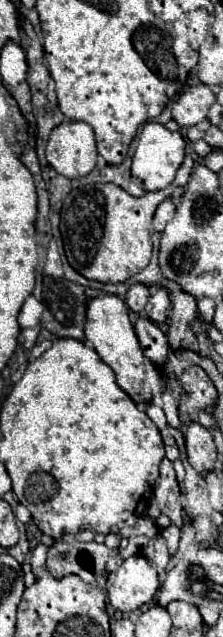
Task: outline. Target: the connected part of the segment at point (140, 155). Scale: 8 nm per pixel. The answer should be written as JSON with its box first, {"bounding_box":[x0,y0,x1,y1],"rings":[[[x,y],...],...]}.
{"bounding_box":[131,122,185,192],"rings":[[[147,122],[141,130],[141,136],[133,154],[131,176],[141,186],[143,192],[161,190],[175,180],[175,174],[181,168],[183,158],[185,158],[185,138],[179,132],[173,132],[159,122]]]}

